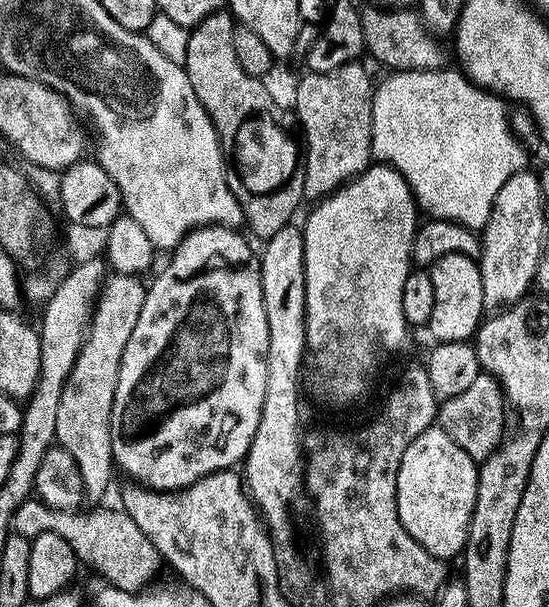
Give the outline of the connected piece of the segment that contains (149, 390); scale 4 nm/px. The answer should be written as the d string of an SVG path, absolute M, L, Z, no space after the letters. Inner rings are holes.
M221 225L195 227L189 231L167 258L171 259L167 261L166 268L154 280L149 280L144 309L140 309L140 318L136 320L132 337L128 337L128 346L124 348L120 377L116 381L116 397L112 401L112 453L119 472L127 471L135 484L148 487L151 491L183 491L206 475L241 464L252 445L252 437L256 437L256 425L260 425L260 413L264 409L268 317L264 313L264 293L260 289L259 256L255 248L254 251L250 248L251 240L242 233L241 230Z

